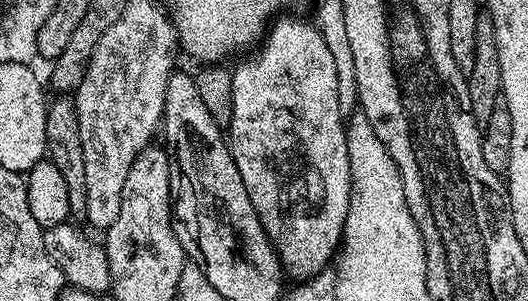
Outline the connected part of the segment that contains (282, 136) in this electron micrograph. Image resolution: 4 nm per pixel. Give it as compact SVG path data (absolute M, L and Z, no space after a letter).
M278 18L269 25L264 39L238 65L233 65L232 78L232 114L228 125L228 143L230 153L240 170L240 178L248 190L248 198L272 242L278 261L282 263L282 271L294 282L309 282L326 268L326 263L335 257L342 243L342 231L348 218L350 205L350 163L348 162L348 142L346 141L346 125L344 113L338 101L338 83L336 82L336 66L324 38L318 33L313 23L305 24L302 20L282 20Z

